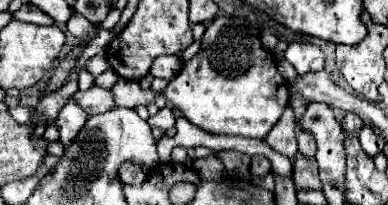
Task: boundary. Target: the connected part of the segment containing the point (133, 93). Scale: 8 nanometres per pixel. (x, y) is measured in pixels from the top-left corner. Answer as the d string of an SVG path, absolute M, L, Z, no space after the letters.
M122 78L112 86L112 92L116 96L116 106L124 106L124 108L132 108L132 110L138 106L148 106L158 96L158 92L154 92L154 90L142 90L136 80L128 82Z

